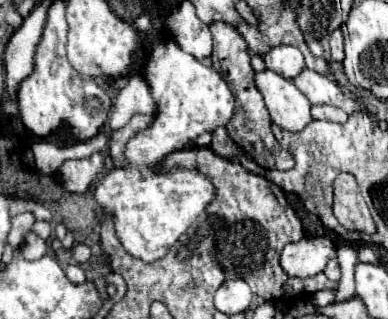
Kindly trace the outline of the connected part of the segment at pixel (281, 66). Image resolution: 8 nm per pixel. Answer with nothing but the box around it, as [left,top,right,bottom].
[264,46,304,78]

